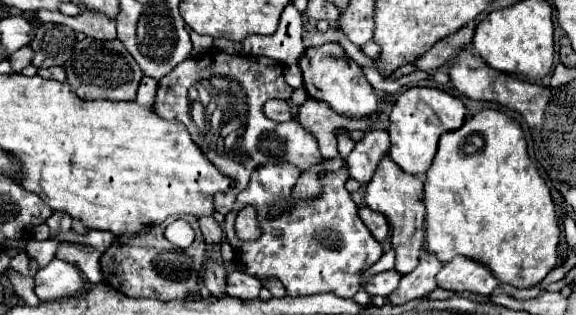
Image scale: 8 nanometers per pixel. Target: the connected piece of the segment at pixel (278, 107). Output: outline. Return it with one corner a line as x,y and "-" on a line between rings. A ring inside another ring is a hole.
277,99
267,101
267,103
265,103
265,107
263,107
263,111
265,111
265,115
267,115
269,119
273,119
273,121
277,121
277,123
293,119
291,107
289,107
289,103
287,103
287,101
277,101

